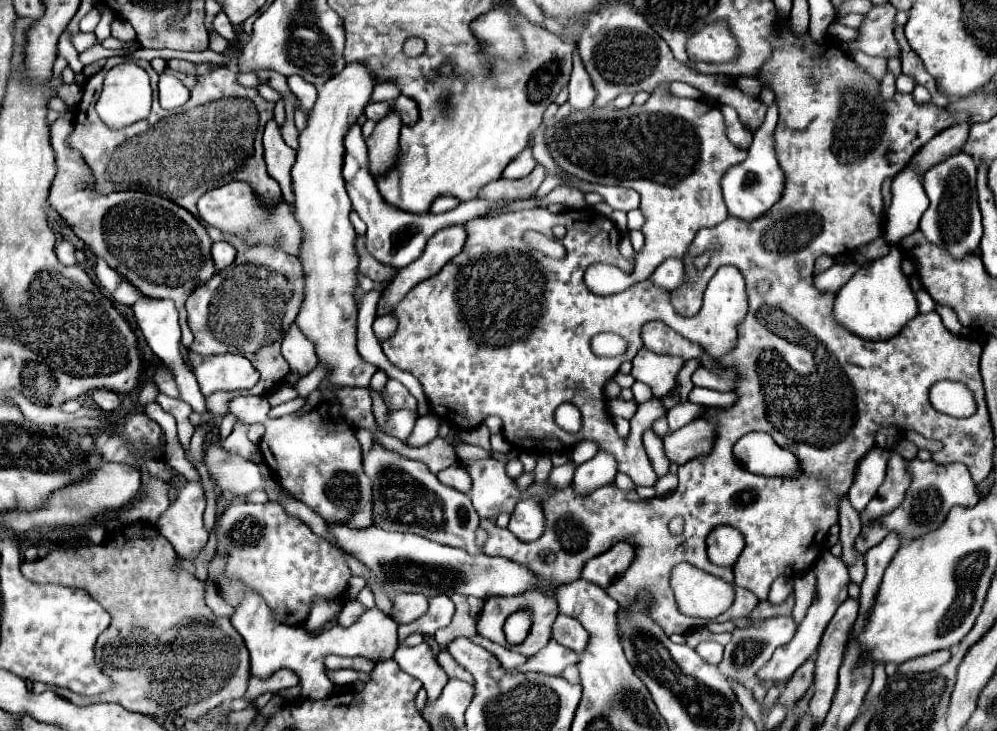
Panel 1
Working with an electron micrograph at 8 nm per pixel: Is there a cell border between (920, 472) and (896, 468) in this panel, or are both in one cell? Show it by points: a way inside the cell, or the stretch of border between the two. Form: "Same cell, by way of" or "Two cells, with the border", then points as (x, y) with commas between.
Two cells, with the border (863, 523), (879, 519), (879, 517), (889, 513), (889, 511), (896, 509), (903, 502), (905, 493), (911, 484), (911, 476), (907, 469), (908, 460)

